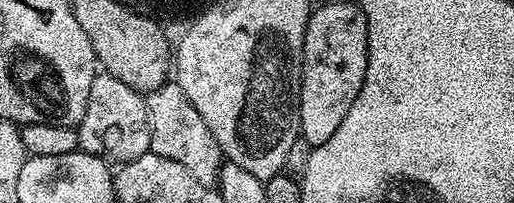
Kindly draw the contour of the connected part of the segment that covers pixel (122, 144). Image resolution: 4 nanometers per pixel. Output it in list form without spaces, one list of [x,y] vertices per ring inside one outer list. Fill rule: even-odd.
[[[99,71],[94,77],[92,90],[88,90],[88,106],[77,129],[81,151],[118,166],[150,151],[150,116],[145,95],[104,71]]]

